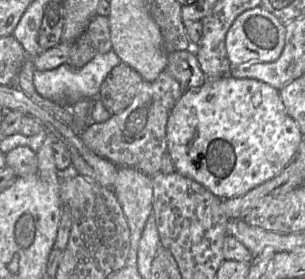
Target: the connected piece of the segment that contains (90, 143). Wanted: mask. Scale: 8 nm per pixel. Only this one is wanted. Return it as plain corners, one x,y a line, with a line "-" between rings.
166,70
154,81
142,81
131,104
102,123
93,123
81,132
84,145
97,156
118,167
135,168
152,177
161,171
162,156
167,152
166,125
169,114
182,96
176,79

